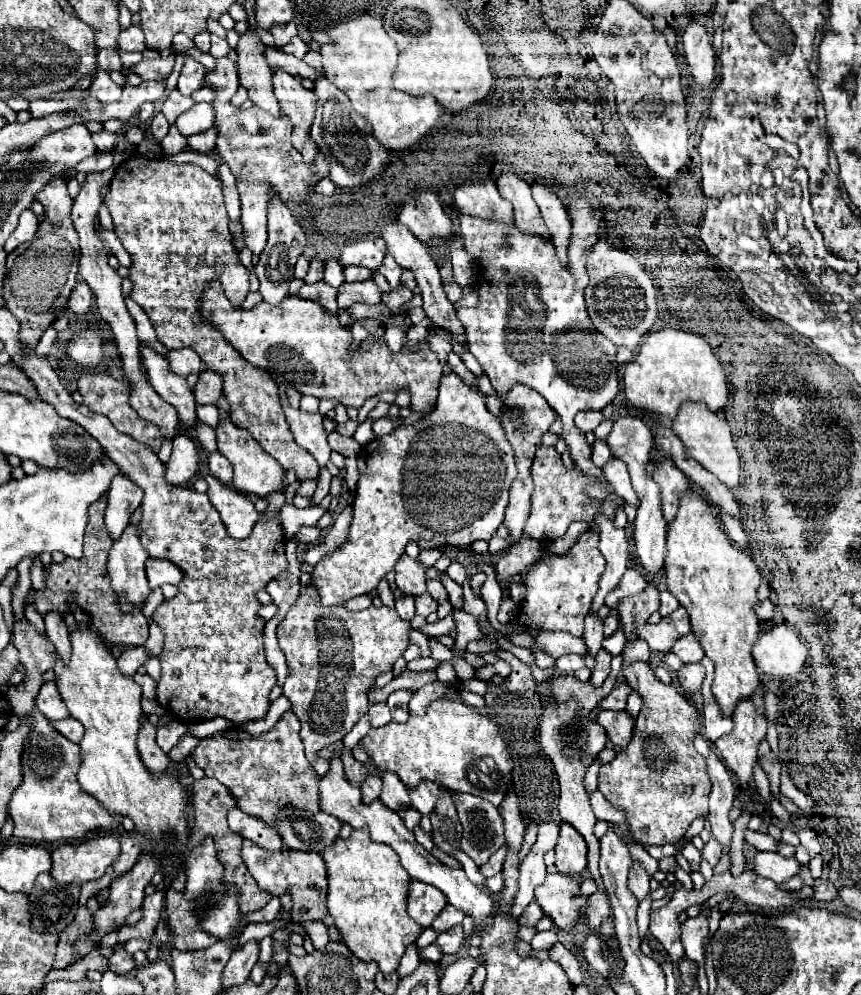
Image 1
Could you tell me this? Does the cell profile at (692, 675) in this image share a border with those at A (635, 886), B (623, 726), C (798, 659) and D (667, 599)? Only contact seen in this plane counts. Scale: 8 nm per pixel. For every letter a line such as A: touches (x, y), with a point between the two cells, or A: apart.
A: apart
B: apart
C: apart
D: apart

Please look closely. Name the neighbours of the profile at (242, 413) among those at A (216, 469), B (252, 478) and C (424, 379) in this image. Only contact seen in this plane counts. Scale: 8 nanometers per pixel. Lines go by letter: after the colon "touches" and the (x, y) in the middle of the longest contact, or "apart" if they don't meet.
A: apart
B: touches (258, 443)
C: touches (262, 369)

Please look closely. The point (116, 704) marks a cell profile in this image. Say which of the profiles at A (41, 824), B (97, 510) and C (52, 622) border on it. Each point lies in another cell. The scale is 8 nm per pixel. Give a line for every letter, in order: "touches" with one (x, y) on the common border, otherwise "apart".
A: touches (89, 793)
B: touches (100, 636)
C: touches (70, 649)

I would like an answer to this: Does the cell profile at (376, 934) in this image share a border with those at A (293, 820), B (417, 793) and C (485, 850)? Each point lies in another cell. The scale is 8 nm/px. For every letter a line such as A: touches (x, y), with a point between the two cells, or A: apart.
A: touches (329, 845)
B: apart
C: apart

